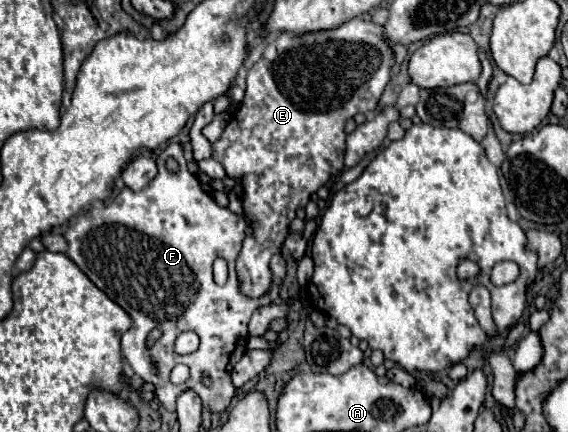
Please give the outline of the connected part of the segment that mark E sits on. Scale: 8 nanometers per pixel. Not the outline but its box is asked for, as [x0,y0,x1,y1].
[213,17,393,297]

